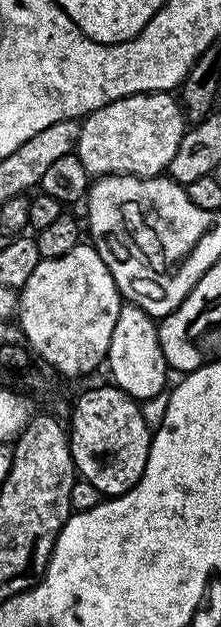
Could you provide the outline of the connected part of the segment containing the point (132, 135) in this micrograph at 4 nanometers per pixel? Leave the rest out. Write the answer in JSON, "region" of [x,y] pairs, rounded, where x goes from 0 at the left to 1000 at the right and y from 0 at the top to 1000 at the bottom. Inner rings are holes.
{"region":[[[769,147],[606,148],[529,158],[371,188],[348,242],[385,273],[416,284],[493,276],[579,276],[588,282],[710,282],[751,271],[801,228],[837,211],[837,182]]]}

